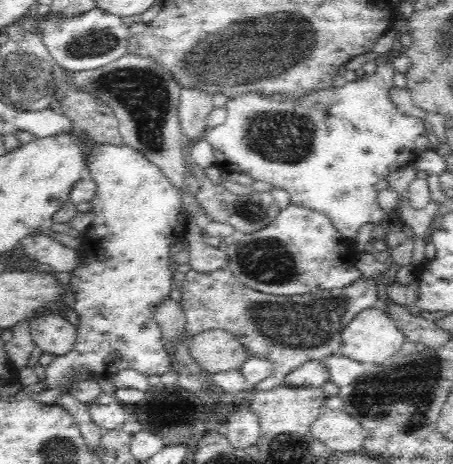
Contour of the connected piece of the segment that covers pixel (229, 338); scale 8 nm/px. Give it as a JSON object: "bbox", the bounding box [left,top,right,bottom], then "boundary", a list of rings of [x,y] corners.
{"bbox":[190,330,250,375],"boundary":[[[222,330],[192,337],[190,354],[211,375],[239,370],[250,357],[236,336]]]}

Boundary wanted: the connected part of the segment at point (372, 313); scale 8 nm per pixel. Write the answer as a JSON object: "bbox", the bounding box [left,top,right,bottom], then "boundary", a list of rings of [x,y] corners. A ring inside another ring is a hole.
{"bbox":[339,306,404,366],"boundary":[[[377,306],[364,310],[342,332],[342,345],[339,353],[363,366],[380,366],[396,357],[404,345],[404,334],[397,328],[391,317],[384,313],[380,306]]]}

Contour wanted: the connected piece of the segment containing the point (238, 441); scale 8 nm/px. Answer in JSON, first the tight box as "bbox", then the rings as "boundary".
{"bbox":[225,403,260,448],"boundary":[[[245,403],[234,410],[226,422],[225,435],[236,448],[248,448],[251,444],[257,443],[260,438],[259,417]]]}

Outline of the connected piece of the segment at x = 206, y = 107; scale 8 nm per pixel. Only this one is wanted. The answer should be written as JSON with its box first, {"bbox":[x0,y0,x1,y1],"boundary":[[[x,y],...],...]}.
{"bbox":[177,88,212,143],"boundary":[[[182,88],[177,106],[182,136],[191,143],[204,139],[204,132],[208,129],[206,118],[212,110],[212,95],[195,88]]]}

